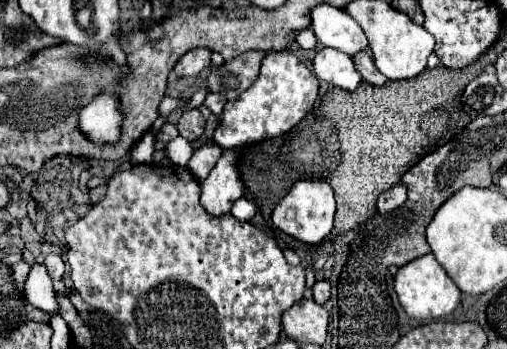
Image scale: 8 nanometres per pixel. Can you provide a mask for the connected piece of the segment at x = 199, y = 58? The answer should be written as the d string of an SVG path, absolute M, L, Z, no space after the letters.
M191 49L185 53L173 67L173 71L179 77L195 77L199 71L203 71L211 63L211 51L209 49Z

